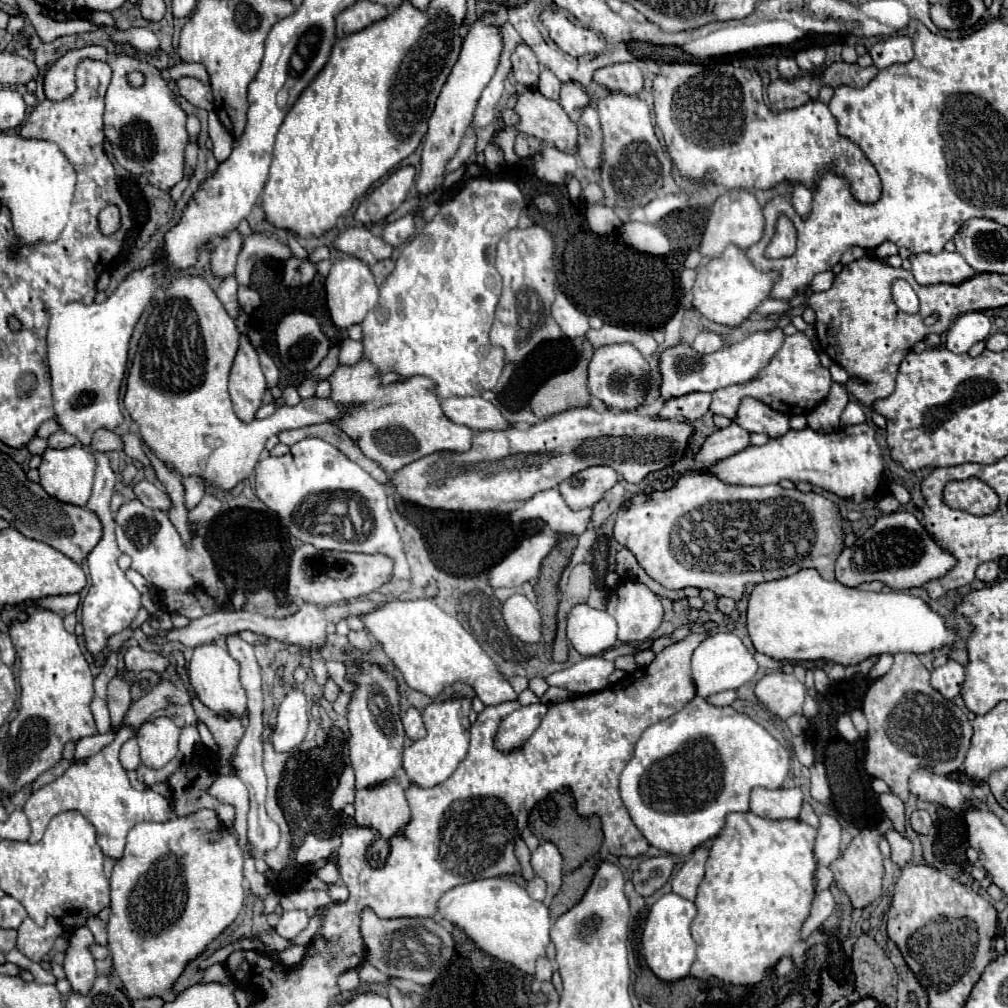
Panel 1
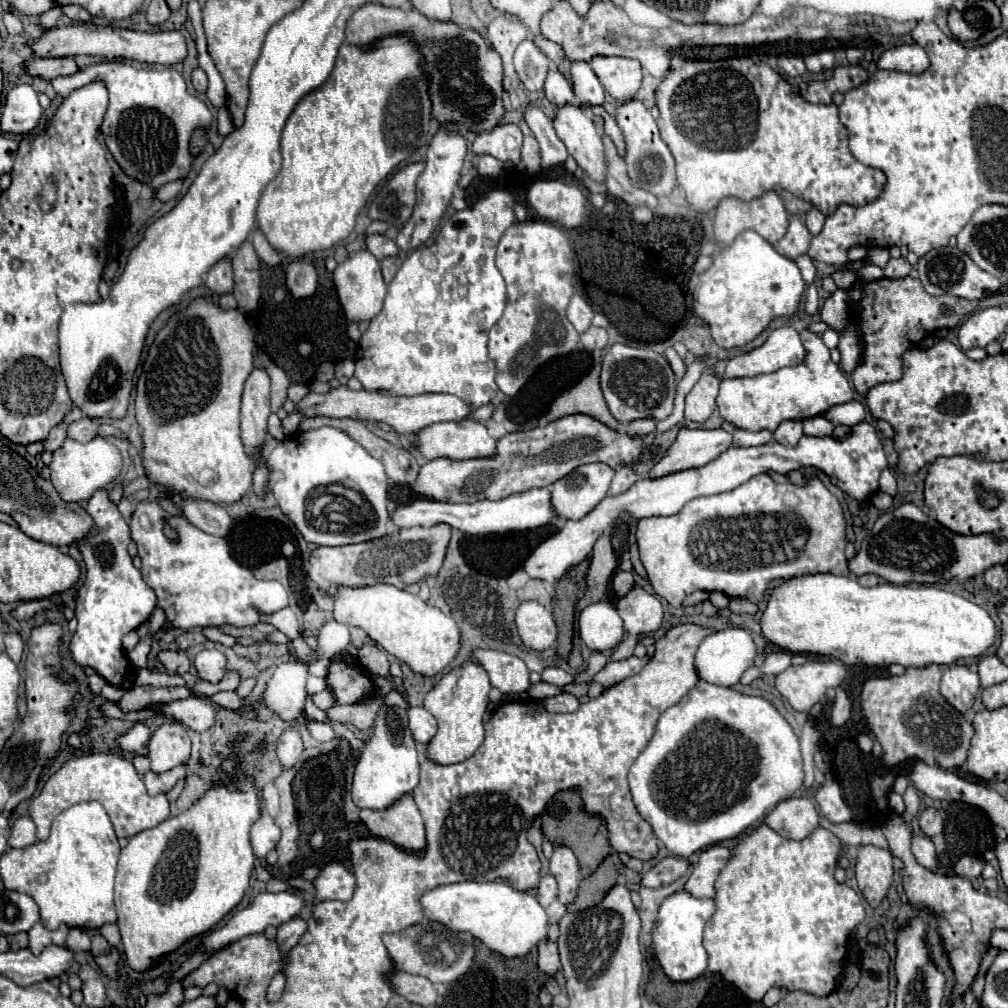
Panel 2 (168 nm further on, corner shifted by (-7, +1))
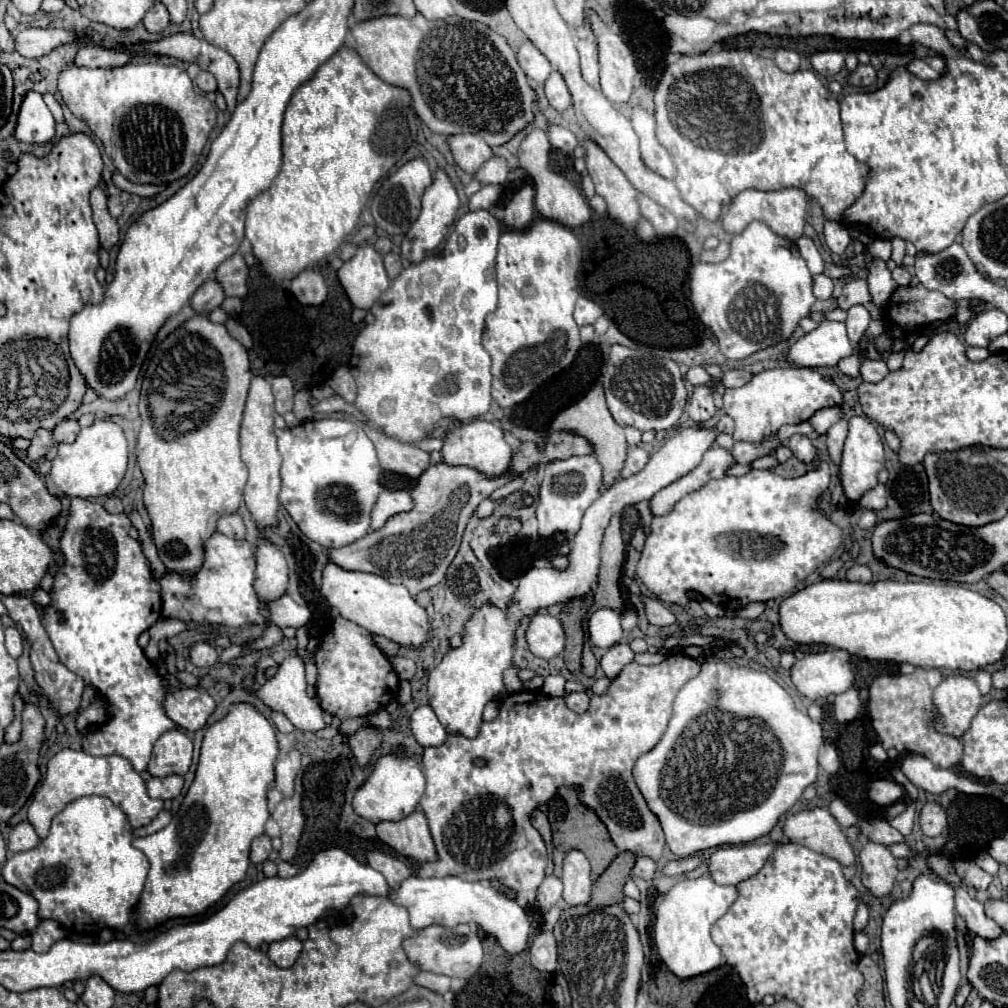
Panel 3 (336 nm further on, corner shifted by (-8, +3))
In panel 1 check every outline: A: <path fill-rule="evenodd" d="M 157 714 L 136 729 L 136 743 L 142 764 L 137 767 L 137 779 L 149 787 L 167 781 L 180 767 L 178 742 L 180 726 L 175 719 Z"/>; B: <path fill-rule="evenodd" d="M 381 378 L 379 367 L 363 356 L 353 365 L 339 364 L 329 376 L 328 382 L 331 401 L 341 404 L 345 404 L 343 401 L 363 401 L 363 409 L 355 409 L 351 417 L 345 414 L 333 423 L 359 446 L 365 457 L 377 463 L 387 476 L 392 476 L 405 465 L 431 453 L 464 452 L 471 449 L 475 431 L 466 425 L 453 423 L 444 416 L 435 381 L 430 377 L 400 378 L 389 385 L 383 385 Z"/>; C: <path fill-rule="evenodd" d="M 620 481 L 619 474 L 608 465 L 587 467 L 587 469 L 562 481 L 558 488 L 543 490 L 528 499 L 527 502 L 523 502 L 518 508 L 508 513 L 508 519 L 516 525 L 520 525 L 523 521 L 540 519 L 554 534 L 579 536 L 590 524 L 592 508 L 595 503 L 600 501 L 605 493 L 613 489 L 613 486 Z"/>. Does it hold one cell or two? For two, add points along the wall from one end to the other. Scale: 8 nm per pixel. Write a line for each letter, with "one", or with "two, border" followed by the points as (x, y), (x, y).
A: two, border (177, 757), (173, 757), (159, 768), (150, 768), (145, 764), (141, 764)
B: one
C: two, border (558, 488), (557, 490), (562, 498), (573, 509), (587, 506), (591, 508)

